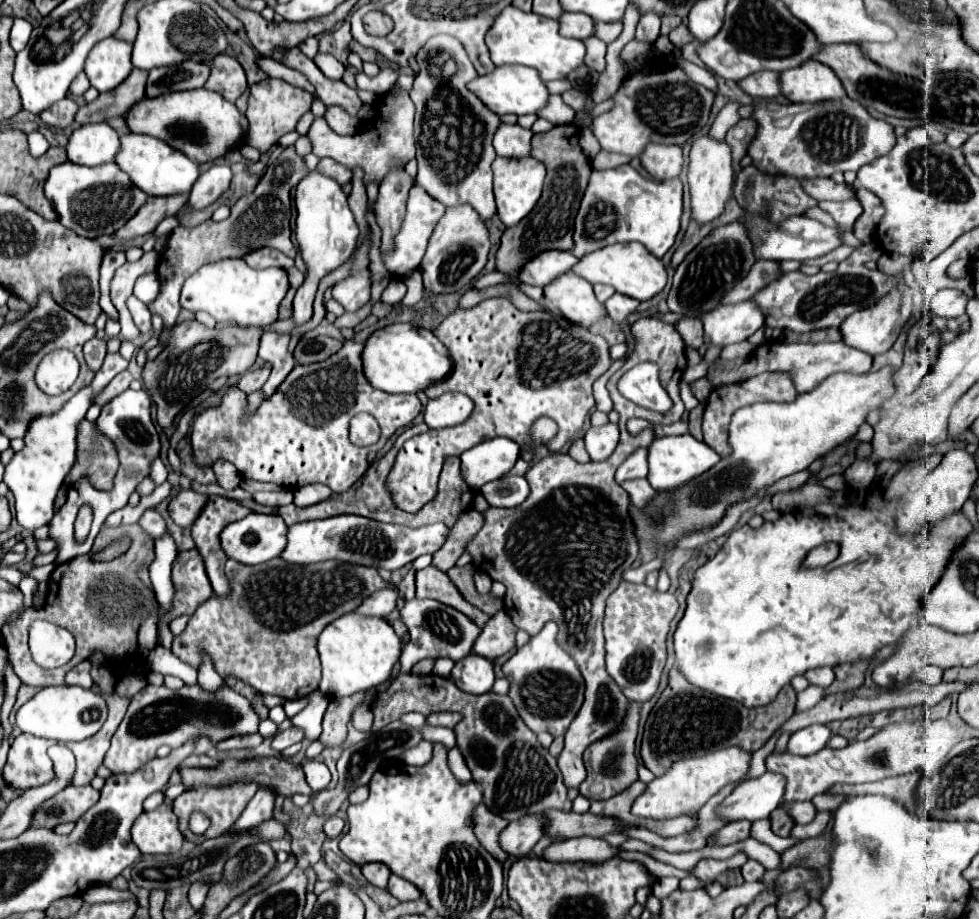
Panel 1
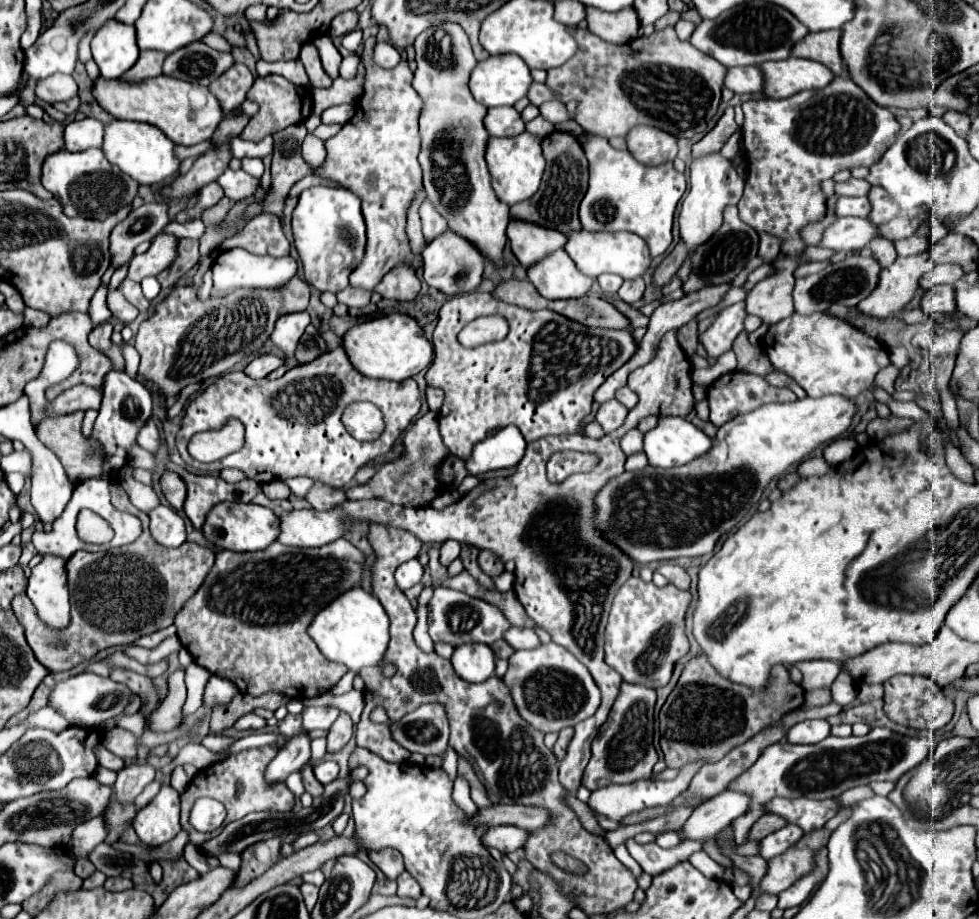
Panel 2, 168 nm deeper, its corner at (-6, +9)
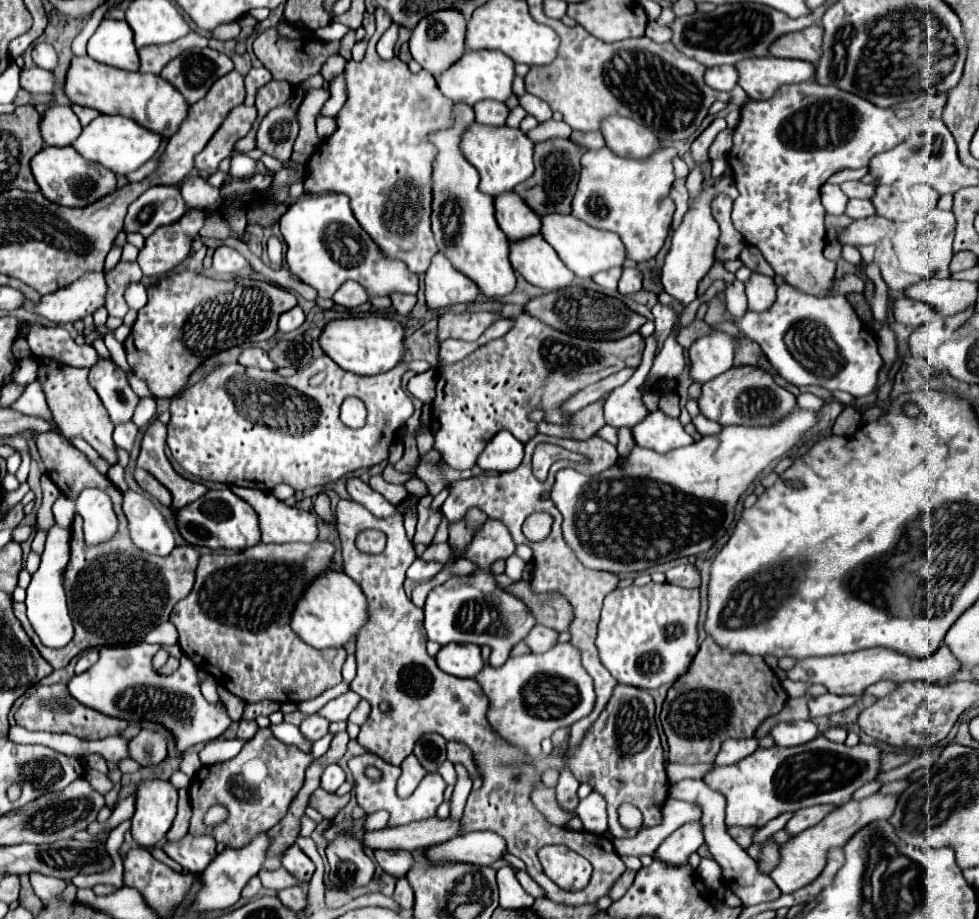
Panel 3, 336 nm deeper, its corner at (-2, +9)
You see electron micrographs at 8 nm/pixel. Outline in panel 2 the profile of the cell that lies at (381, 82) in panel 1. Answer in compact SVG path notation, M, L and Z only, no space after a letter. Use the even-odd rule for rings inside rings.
M378 43L376 49L374 49L374 59L380 67L386 67L386 69L392 69L394 65L398 65L400 61L400 55L396 51L396 47L392 43Z

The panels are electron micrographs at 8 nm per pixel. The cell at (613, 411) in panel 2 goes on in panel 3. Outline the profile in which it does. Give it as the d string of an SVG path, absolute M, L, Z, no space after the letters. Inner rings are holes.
M650 335L646 339L646 349L644 349L644 359L636 373L618 389L614 389L606 401L604 401L604 419L612 427L634 427L638 425L646 415L646 407L642 403L642 393L640 385L644 383L646 373L652 369L656 355L656 337Z

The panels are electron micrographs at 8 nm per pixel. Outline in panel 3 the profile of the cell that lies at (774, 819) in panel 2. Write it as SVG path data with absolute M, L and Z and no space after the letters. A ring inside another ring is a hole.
M730 827L730 829L728 829L728 833L732 835L732 839L734 839L740 847L744 847L744 849L748 849L748 847L752 845L752 839L754 839L756 831L758 831L758 827Z

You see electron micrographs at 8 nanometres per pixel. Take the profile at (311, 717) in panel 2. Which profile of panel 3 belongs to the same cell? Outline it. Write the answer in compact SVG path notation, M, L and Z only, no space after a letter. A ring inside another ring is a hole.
M348 691L348 693L344 693L344 695L340 695L338 699L328 701L328 703L318 711L318 715L326 717L328 721L346 721L348 715L350 715L350 711L358 705L358 701L360 701L360 697L358 697L354 691Z

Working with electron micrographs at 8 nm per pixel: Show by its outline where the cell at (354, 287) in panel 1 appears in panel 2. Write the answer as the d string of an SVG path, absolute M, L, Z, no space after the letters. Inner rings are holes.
M376 37L364 41L362 63L366 73L356 113L338 131L338 135L326 141L326 161L314 173L338 183L362 199L368 243L360 267L354 275L350 275L350 285L362 289L374 289L396 265L408 265L416 271L422 267L422 257L412 253L410 239L406 235L408 207L422 189L422 169L418 163L422 99L412 87L414 73L408 63L402 61L394 69L378 67L374 63L374 45Z

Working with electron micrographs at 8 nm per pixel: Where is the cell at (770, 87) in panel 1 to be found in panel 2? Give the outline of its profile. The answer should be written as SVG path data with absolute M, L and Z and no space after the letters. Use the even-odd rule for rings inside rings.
M730 67L724 77L724 85L734 93L758 93L762 83L764 77L758 67Z

